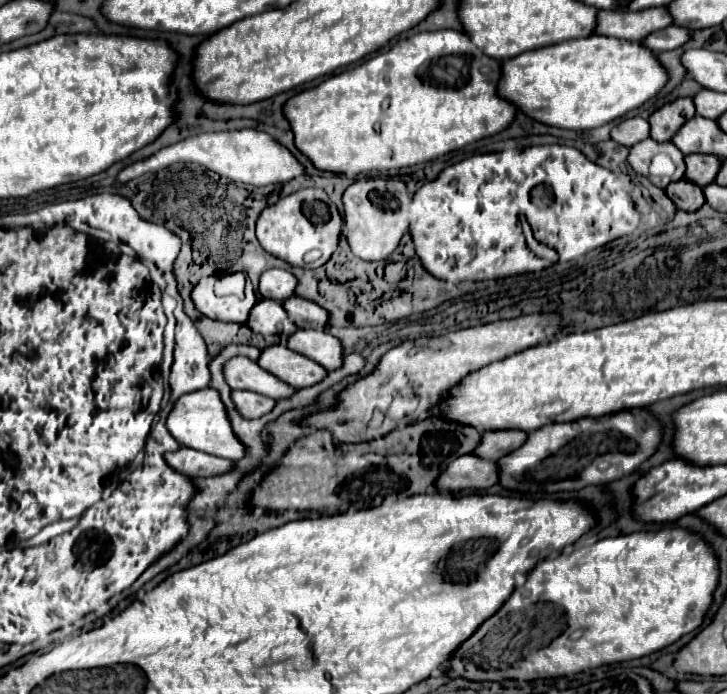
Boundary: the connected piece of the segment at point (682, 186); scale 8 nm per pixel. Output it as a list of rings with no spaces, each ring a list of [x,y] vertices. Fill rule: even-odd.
[[[686,179],[672,181],[666,187],[666,195],[674,201],[674,205],[682,211],[698,211],[704,205],[704,195],[702,189]]]

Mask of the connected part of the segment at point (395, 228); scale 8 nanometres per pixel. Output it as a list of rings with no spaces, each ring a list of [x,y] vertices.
[[[360,179],[346,189],[342,199],[346,211],[344,235],[352,253],[364,261],[386,259],[400,245],[402,235],[408,231],[410,195],[406,185],[398,179]]]

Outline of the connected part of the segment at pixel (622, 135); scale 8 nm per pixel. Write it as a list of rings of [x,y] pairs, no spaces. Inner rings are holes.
[[[642,117],[624,119],[622,123],[618,123],[618,125],[610,131],[612,141],[616,141],[616,143],[620,143],[620,145],[626,145],[626,147],[632,147],[634,143],[646,139],[648,135],[650,135],[650,125],[648,125],[648,121],[644,121]]]

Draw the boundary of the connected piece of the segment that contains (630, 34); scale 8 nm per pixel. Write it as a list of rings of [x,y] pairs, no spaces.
[[[652,7],[650,11],[640,11],[638,15],[614,15],[612,11],[598,11],[594,35],[636,43],[638,39],[650,35],[650,31],[658,31],[668,25],[670,19],[666,15],[666,7]]]

